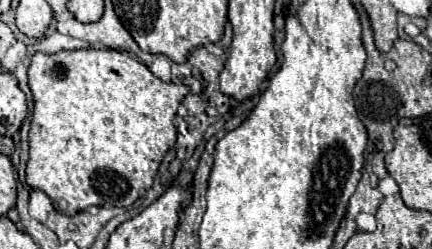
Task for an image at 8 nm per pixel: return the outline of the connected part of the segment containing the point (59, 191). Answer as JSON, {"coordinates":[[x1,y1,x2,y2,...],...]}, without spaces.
{"coordinates":[[77,49,55,55,35,53,27,69,35,99,29,131,27,185,47,193,53,207,75,215,91,205,133,205,139,191,149,189,159,171,163,155,175,145,175,115,189,87,157,79,135,55,127,51]]}

